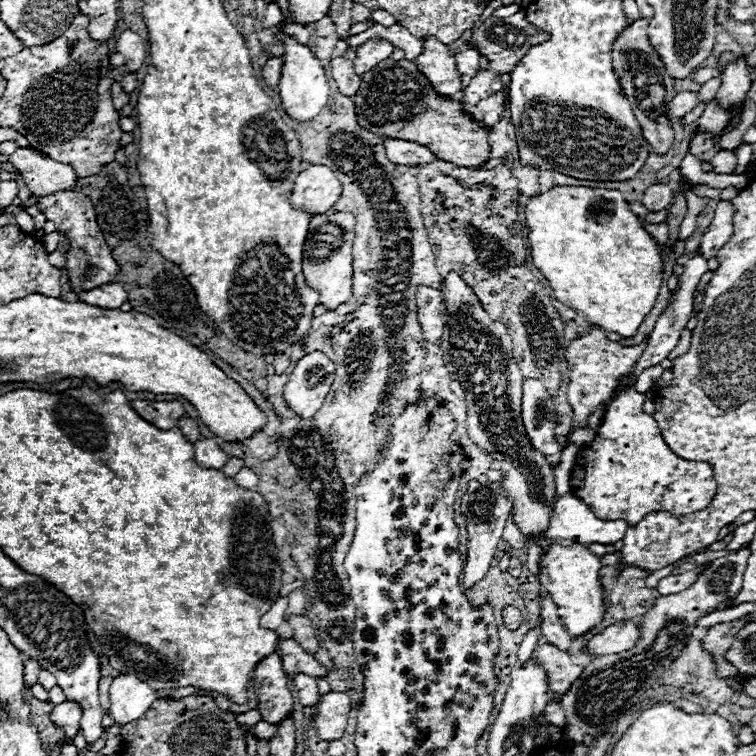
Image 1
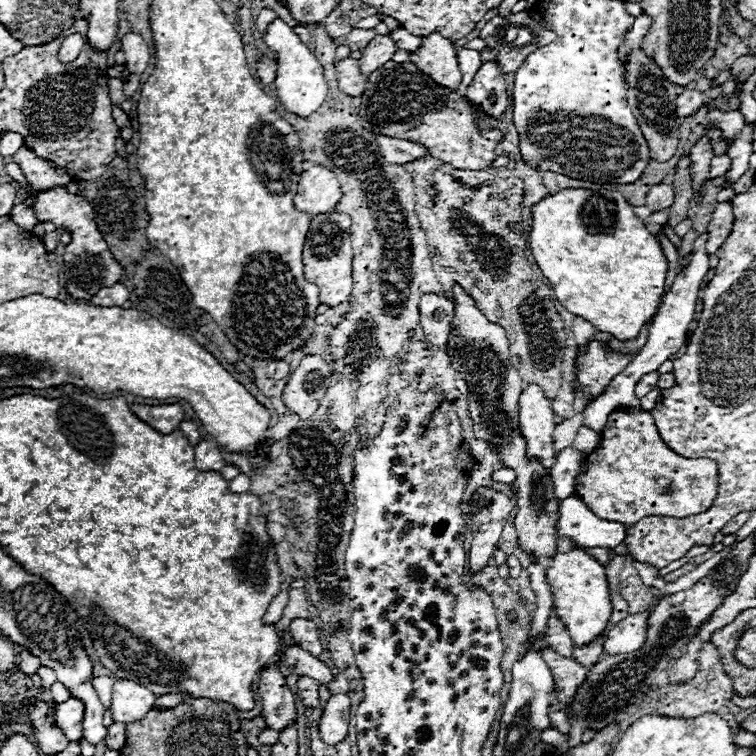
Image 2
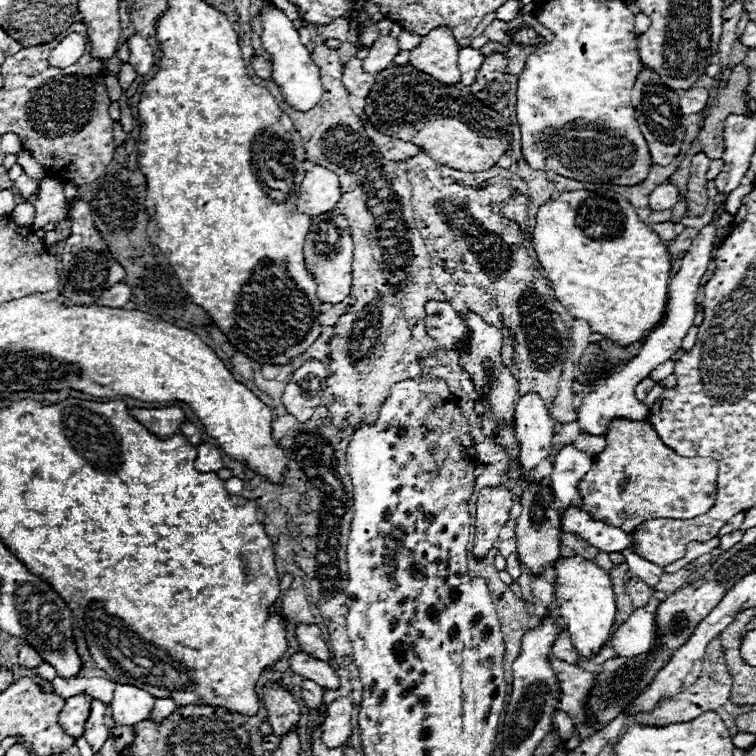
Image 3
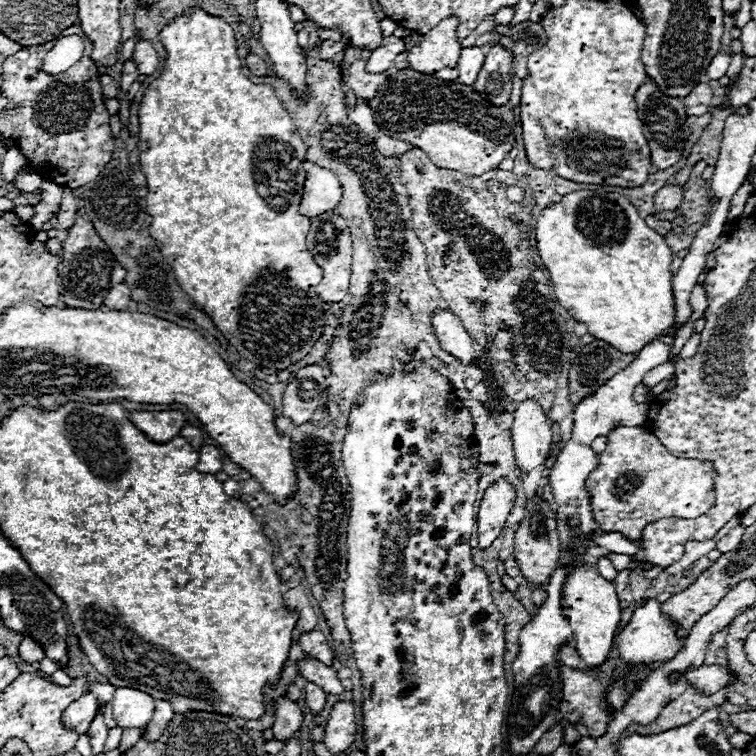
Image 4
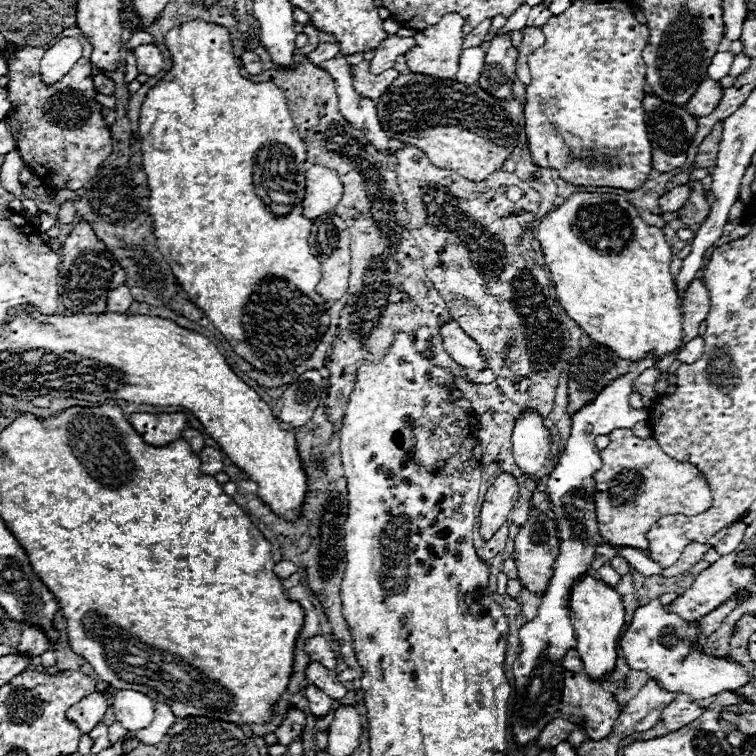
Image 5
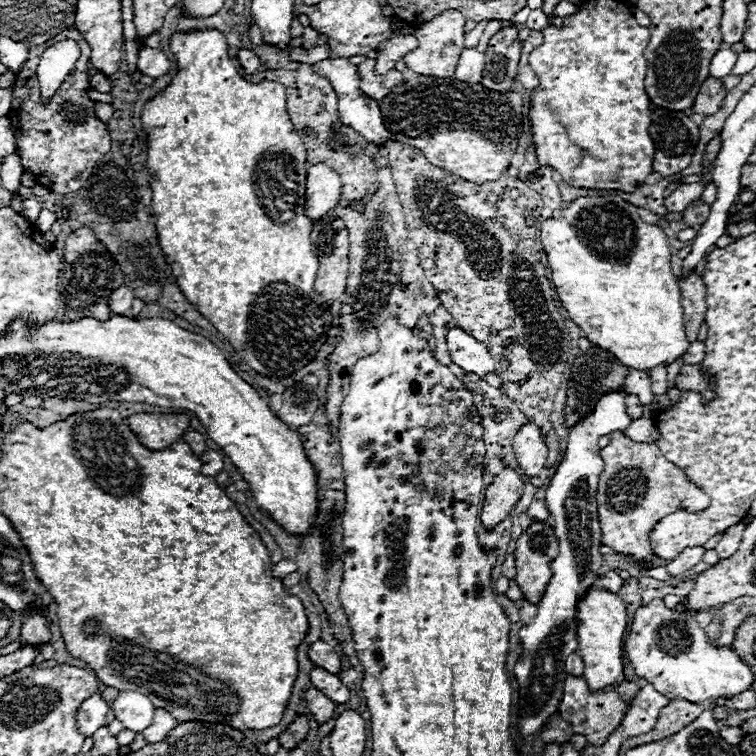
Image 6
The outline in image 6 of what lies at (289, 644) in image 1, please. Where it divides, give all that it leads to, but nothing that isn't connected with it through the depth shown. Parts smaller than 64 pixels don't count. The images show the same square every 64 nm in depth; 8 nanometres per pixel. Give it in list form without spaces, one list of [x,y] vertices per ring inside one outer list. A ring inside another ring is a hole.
[[[314,666],[310,670],[310,682],[320,692],[324,692],[328,698],[332,698],[332,702],[336,702],[336,704],[344,704],[350,698],[350,690],[340,682],[340,678],[336,674],[326,672],[320,666]]]

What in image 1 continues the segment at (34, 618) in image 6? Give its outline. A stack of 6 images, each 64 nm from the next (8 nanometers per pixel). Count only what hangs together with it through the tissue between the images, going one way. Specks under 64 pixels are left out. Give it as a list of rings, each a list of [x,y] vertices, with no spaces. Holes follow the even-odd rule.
[[[28,658],[28,660],[24,662],[24,680],[26,680],[28,686],[32,686],[32,684],[38,682],[38,672],[40,672],[38,662],[32,660],[32,658]]]

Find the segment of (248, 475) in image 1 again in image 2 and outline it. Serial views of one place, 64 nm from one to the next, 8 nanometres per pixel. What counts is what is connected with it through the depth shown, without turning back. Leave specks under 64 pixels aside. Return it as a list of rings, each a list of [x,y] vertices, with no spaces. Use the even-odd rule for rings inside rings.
[[[238,474],[234,480],[230,480],[230,490],[232,492],[248,492],[252,478],[246,474]]]

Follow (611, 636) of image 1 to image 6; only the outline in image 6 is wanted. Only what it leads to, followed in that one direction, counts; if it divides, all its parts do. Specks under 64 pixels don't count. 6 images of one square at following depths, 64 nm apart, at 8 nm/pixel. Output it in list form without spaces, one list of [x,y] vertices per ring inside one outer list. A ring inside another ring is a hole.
[[[658,598],[636,610],[630,632],[624,638],[624,654],[636,674],[644,676],[670,700],[716,700],[720,696],[736,696],[752,684],[752,670],[734,654],[734,650],[710,644],[706,630],[692,614],[678,614],[666,608]]]

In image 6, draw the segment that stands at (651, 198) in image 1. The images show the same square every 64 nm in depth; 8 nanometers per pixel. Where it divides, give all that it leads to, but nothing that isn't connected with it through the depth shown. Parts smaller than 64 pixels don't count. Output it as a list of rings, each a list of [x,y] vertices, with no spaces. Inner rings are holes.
[[[694,182],[694,184],[680,184],[666,200],[664,206],[668,208],[668,212],[682,212],[690,202],[698,200],[704,192],[704,184]]]

